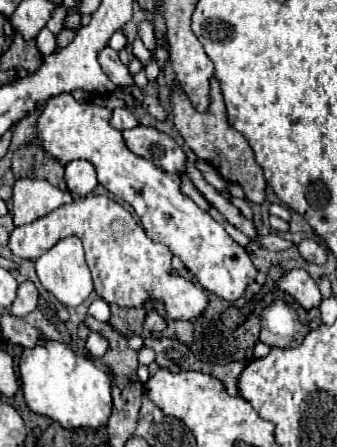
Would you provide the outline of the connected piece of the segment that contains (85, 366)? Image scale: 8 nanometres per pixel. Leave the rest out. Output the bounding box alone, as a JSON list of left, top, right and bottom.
[19,336,111,430]

